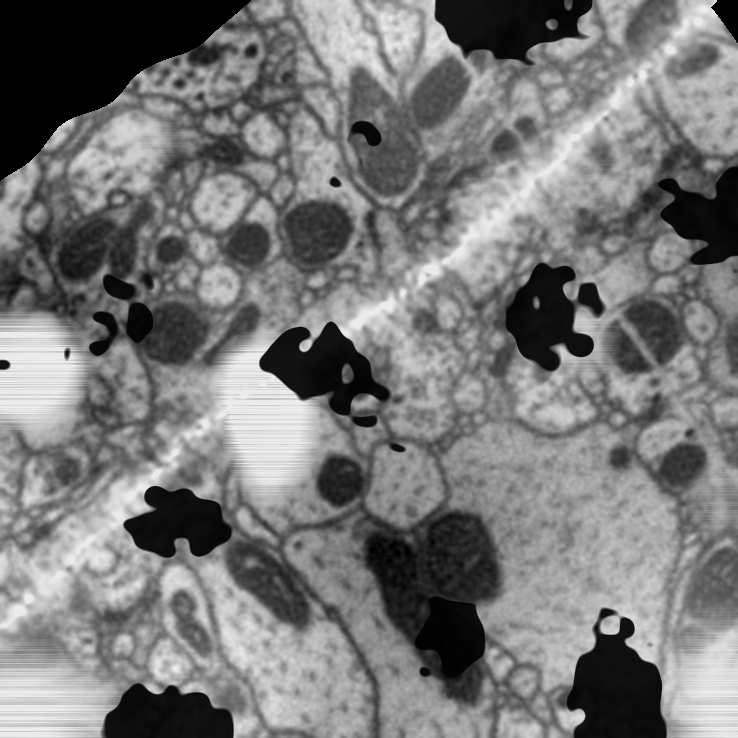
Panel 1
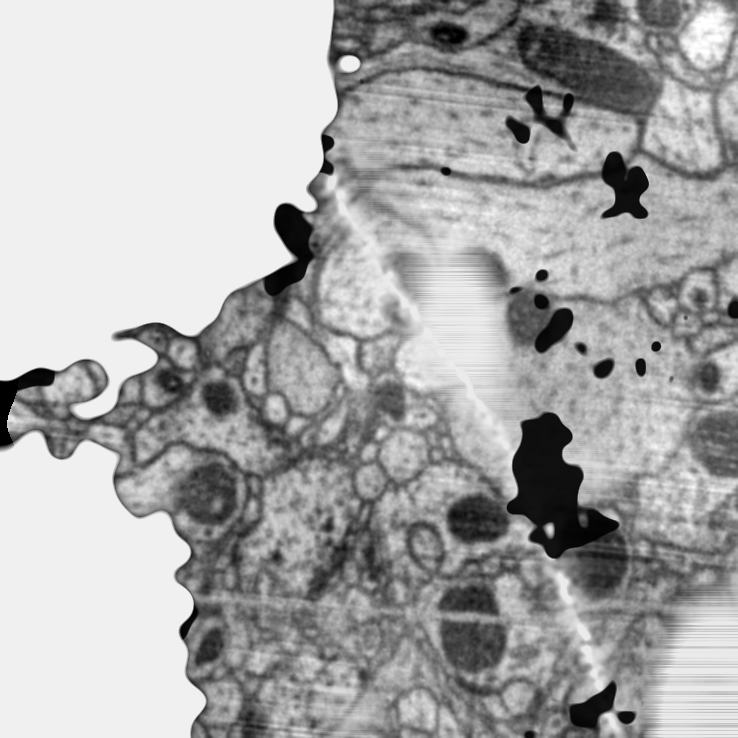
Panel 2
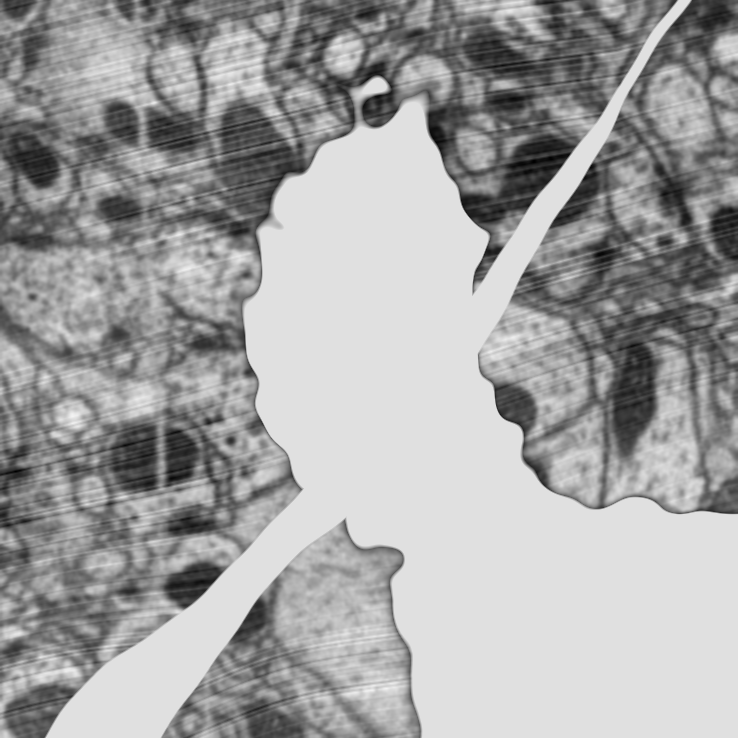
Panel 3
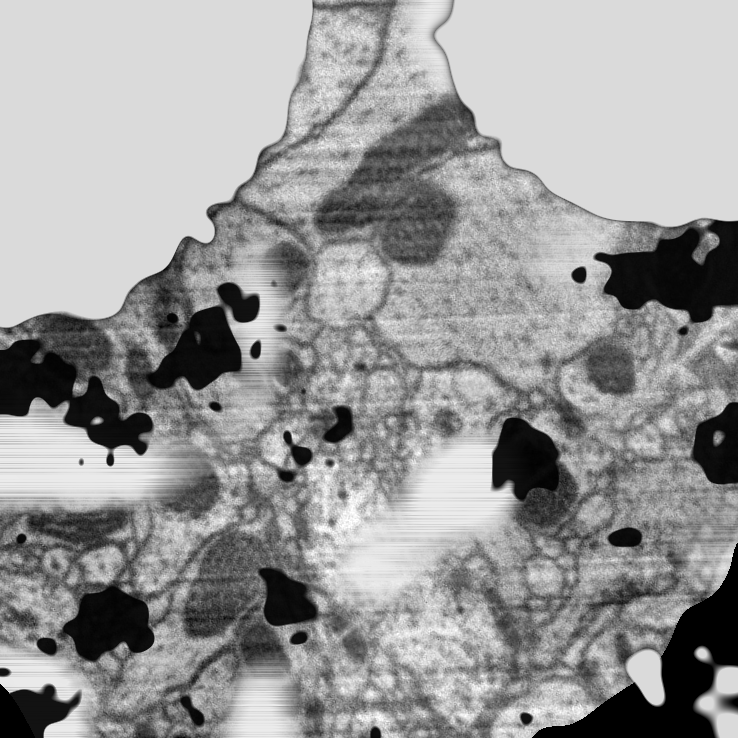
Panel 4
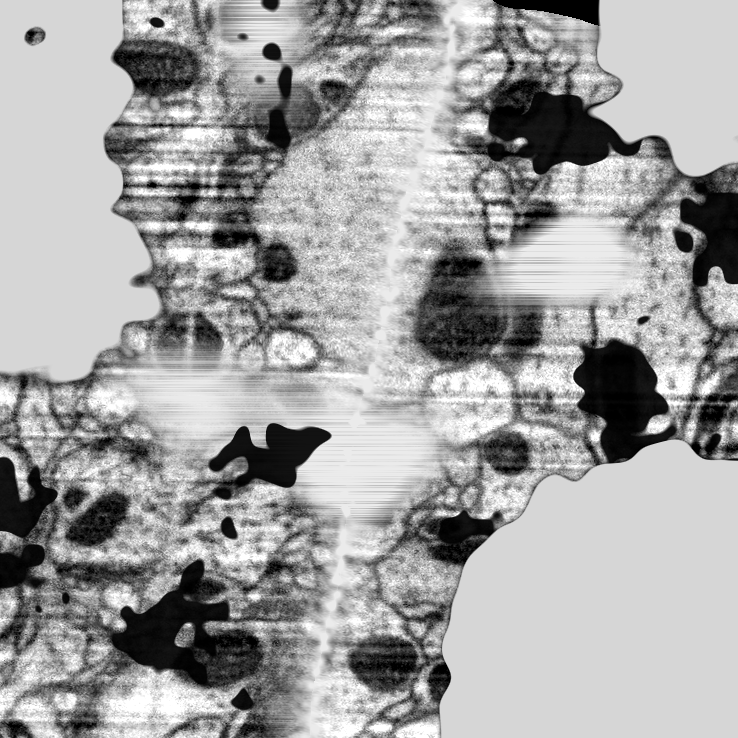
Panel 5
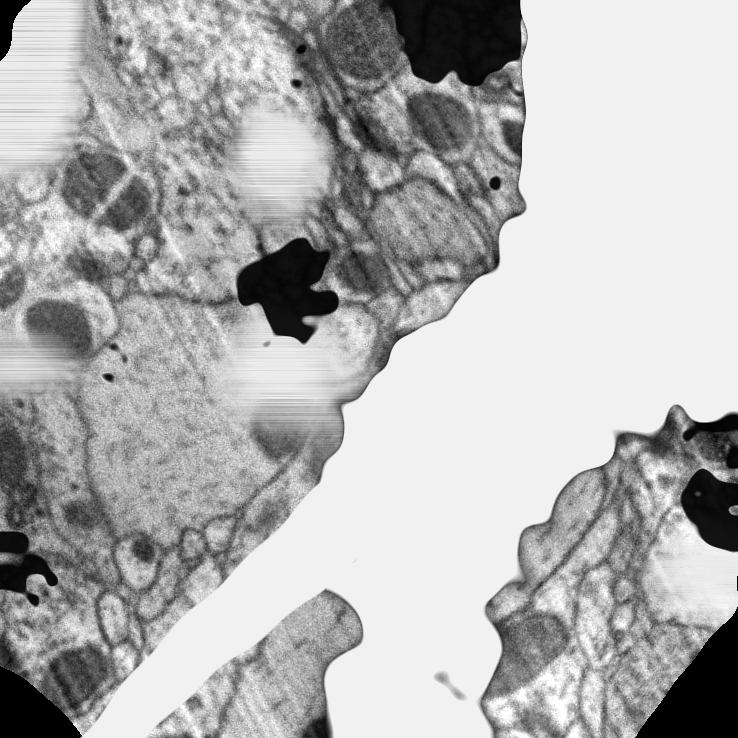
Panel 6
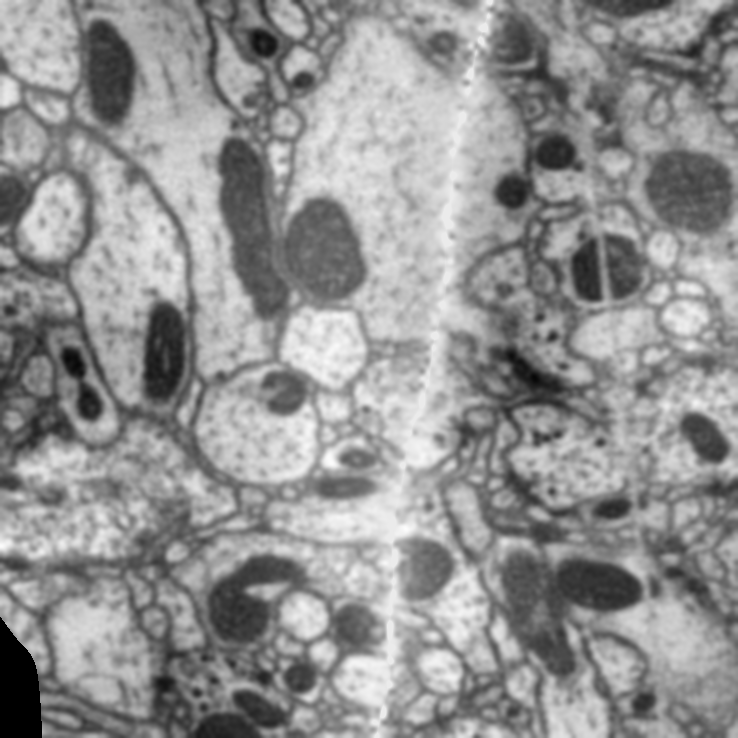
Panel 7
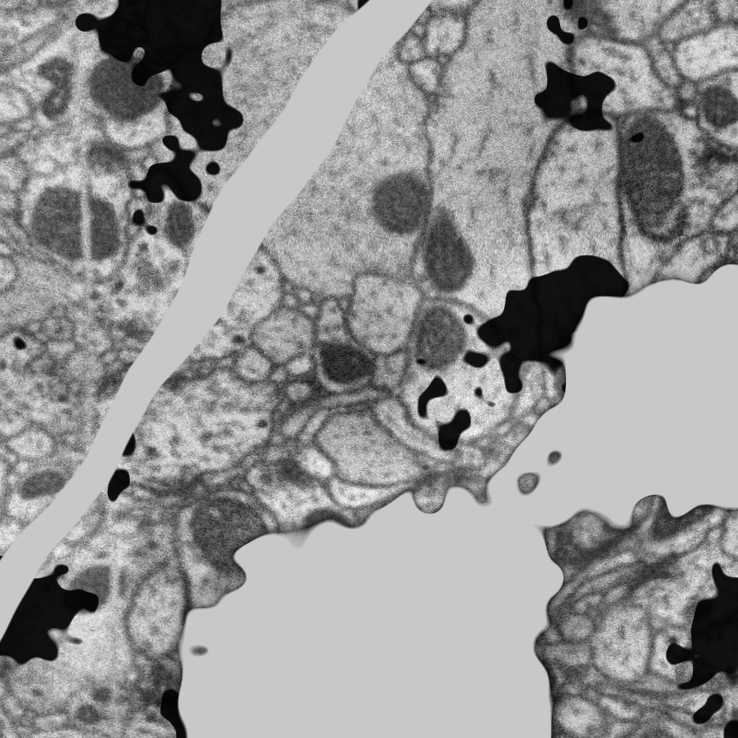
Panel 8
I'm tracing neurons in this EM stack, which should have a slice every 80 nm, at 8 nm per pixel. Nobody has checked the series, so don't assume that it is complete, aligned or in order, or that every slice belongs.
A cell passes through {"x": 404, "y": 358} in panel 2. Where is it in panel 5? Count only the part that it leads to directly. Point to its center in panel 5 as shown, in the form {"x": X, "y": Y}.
{"x": 462, "y": 407}

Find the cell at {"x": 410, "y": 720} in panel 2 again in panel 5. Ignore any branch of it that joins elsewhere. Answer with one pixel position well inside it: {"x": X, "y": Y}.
{"x": 109, "y": 401}

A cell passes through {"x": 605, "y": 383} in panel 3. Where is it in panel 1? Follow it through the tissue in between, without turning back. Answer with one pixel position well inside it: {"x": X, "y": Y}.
{"x": 244, "y": 520}

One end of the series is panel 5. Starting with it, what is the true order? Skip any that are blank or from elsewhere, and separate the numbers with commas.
5, 7, 1, 4, 3, 6, 8, 2

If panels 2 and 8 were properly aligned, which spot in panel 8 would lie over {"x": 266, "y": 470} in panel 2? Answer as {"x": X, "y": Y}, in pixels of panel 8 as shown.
{"x": 252, "y": 471}

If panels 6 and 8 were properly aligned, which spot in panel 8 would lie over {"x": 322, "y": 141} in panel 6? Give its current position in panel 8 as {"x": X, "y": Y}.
{"x": 252, "y": 433}

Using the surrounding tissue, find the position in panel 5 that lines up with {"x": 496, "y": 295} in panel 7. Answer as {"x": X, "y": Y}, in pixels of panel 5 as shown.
{"x": 297, "y": 371}

